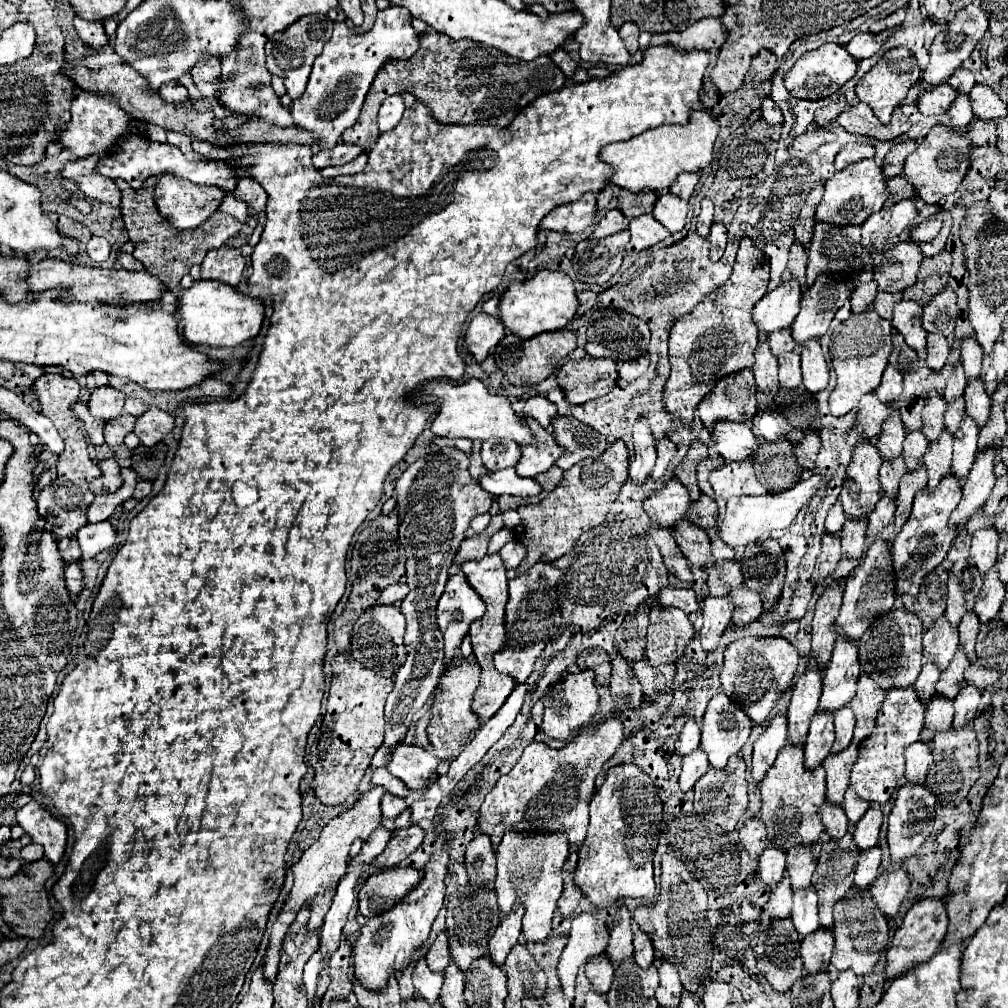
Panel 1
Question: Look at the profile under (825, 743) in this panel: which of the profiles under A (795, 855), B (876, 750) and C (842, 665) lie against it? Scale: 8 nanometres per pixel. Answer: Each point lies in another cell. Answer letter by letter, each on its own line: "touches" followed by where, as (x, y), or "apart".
A: apart
B: apart
C: touches (826, 711)

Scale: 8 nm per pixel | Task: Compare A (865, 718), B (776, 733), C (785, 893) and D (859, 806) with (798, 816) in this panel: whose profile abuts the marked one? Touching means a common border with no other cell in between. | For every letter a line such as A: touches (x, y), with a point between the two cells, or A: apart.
A: apart
B: touches (773, 762)
C: apart
D: apart

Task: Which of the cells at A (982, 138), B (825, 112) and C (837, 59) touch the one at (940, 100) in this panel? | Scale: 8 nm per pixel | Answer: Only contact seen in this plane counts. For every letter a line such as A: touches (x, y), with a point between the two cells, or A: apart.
A: apart
B: apart
C: apart

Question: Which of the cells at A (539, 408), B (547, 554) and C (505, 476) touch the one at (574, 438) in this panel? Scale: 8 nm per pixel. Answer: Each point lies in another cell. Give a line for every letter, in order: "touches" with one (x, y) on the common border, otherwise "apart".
A: touches (551, 420)
B: touches (586, 458)
C: apart

